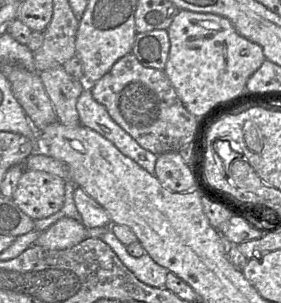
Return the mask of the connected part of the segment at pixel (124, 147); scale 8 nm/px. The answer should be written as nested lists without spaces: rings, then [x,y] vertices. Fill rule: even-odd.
[[[88,86],[79,96],[76,108],[81,125],[102,135],[112,142],[122,154],[134,160],[151,175],[155,175],[155,164],[158,156],[142,148],[115,123],[106,108],[93,98]]]

